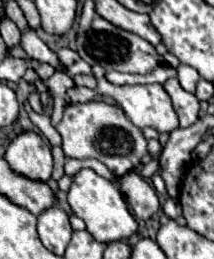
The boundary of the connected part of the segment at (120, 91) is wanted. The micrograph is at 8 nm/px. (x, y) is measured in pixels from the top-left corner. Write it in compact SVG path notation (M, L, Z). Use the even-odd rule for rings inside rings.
M94 70L94 76L98 80L98 88L89 89L86 87L74 86L67 91L68 100L71 103L84 103L93 100L96 95L105 95L114 98L118 102L118 106L126 112L126 116L130 118L130 122L138 128L146 128L152 126L158 132L172 132L178 128L178 116L172 108L170 96L164 90L162 84L136 84L136 86L114 86L104 78L104 70Z

